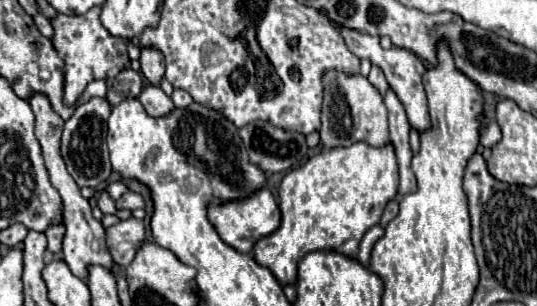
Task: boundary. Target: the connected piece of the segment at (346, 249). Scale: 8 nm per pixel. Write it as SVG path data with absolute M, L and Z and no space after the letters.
M355 142L351 146L337 146L331 150L323 150L321 154L307 160L297 170L291 170L281 186L279 186L279 208L281 208L281 226L261 238L255 248L255 260L269 268L281 284L293 284L297 280L297 264L299 260L313 250L335 250L345 256L355 256L361 238L369 228L379 224L379 218L387 206L387 202L397 198L399 188L399 164L395 160L395 148L387 142L383 148L369 146L367 142Z

